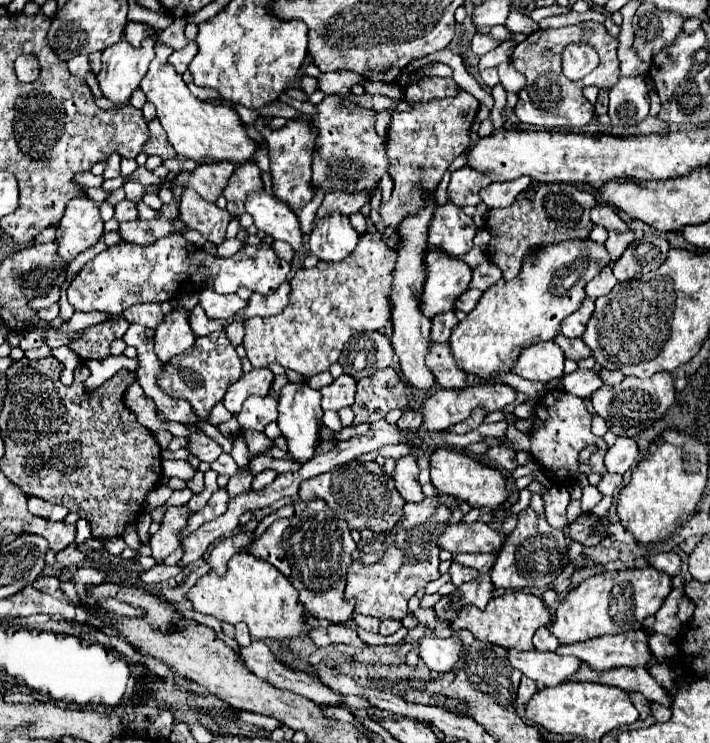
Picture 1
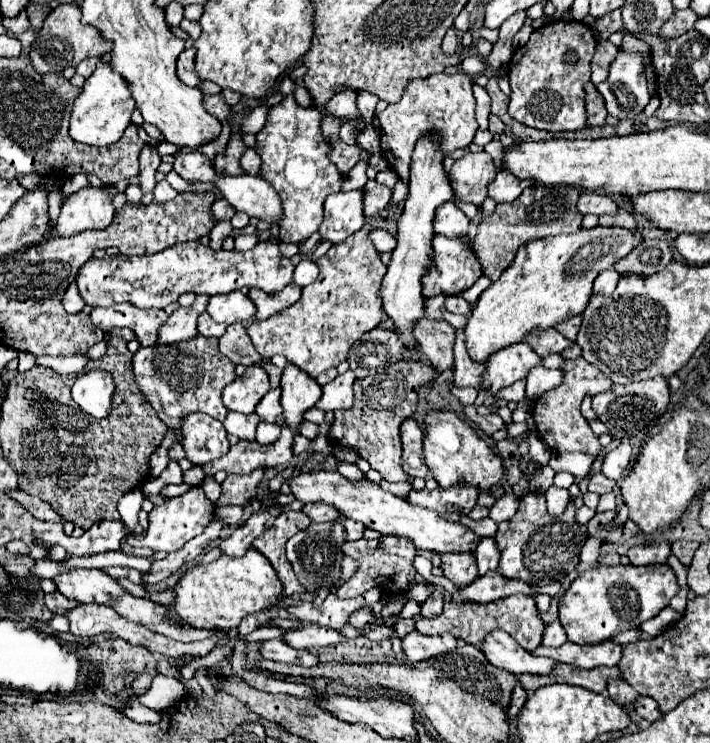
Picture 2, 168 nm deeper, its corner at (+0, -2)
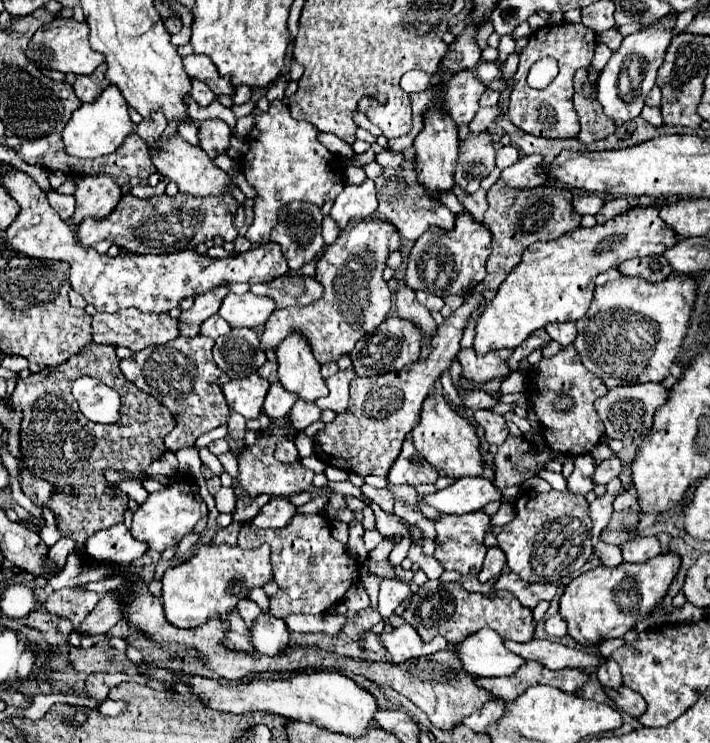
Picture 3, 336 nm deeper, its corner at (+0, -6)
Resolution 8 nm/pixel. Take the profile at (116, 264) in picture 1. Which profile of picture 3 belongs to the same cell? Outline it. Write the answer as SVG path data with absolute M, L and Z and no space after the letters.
M23 171L1 173L1 187L19 203L21 211L17 219L7 229L7 239L13 249L33 259L53 259L69 265L71 287L97 311L117 313L125 307L137 307L151 313L167 313L179 305L185 297L195 297L207 293L217 285L231 283L267 283L289 271L281 247L277 243L265 243L261 247L249 249L235 257L209 259L197 255L195 249L185 249L169 255L99 255L95 249L85 247L77 241L71 225L65 223L49 205L47 195L39 185Z

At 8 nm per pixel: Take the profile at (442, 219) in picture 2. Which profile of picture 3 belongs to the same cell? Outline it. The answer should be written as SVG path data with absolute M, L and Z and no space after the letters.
M383 167L383 173L375 179L375 185L379 195L379 217L391 221L409 241L421 237L431 225L437 225L441 229L451 229L455 225L455 215L443 203L431 203L431 199L427 199L423 187L419 187L419 181L415 179L415 169Z

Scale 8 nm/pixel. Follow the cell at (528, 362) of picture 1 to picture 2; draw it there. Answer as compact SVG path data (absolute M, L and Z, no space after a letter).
M515 343L493 353L487 361L487 371L483 375L483 385L479 389L475 405L481 405L487 397L493 397L499 389L525 379L533 367L541 365L541 361L543 359L535 355L527 343Z

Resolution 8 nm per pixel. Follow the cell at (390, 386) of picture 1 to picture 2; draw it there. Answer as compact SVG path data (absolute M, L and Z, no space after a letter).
M399 361L387 367L375 377L355 381L355 403L347 411L335 411L335 423L331 427L331 439L339 445L355 447L369 465L387 481L411 481L401 467L401 441L399 425L415 413L417 389L435 379L437 373L431 365L421 361Z

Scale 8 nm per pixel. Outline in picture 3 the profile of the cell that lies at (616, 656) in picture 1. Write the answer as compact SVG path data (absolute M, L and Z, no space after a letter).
M533 639L529 643L515 643L515 641L505 641L505 647L523 657L525 661L537 661L547 669L565 669L565 667L589 667L589 665L601 665L605 663L603 657L593 657L587 655L579 649L565 647L561 643L553 641L539 641Z

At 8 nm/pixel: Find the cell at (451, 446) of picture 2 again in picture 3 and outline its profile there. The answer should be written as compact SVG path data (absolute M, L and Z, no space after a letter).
M429 393L421 407L421 419L417 427L411 431L415 449L443 475L449 477L471 477L483 475L481 467L481 453L479 453L479 439L475 435L475 427L465 421L459 413L451 409L451 403L445 395Z

